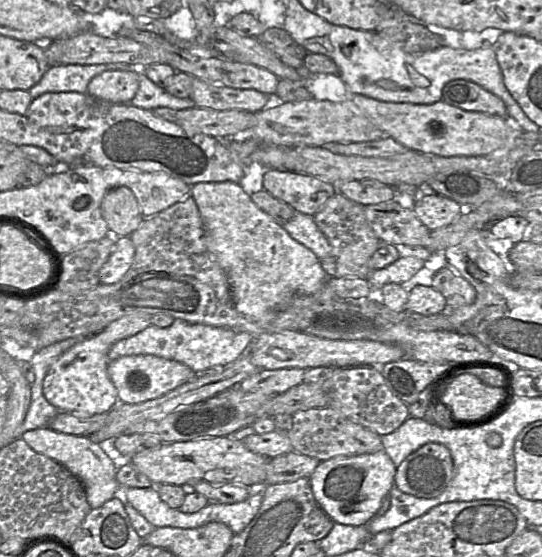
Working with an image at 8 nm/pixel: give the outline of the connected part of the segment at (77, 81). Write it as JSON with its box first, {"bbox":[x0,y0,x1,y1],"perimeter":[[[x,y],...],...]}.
{"bbox":[28,63,139,99],"perimeter":[[[109,63],[109,64],[97,64],[97,65],[80,65],[80,64],[59,64],[59,65],[50,65],[50,67],[47,69],[47,71],[44,73],[44,75],[42,76],[42,78],[40,79],[40,81],[35,84],[33,87],[31,87],[28,91],[32,97],[32,99],[35,99],[39,96],[41,96],[44,93],[60,93],[60,92],[77,92],[77,93],[87,93],[87,88],[88,88],[88,84],[89,82],[92,80],[92,78],[94,78],[96,75],[99,75],[101,73],[103,73],[104,71],[112,71],[112,70],[121,70],[121,71],[130,71],[133,69],[138,69],[139,68],[133,68],[128,64],[124,64],[124,63]]]}

